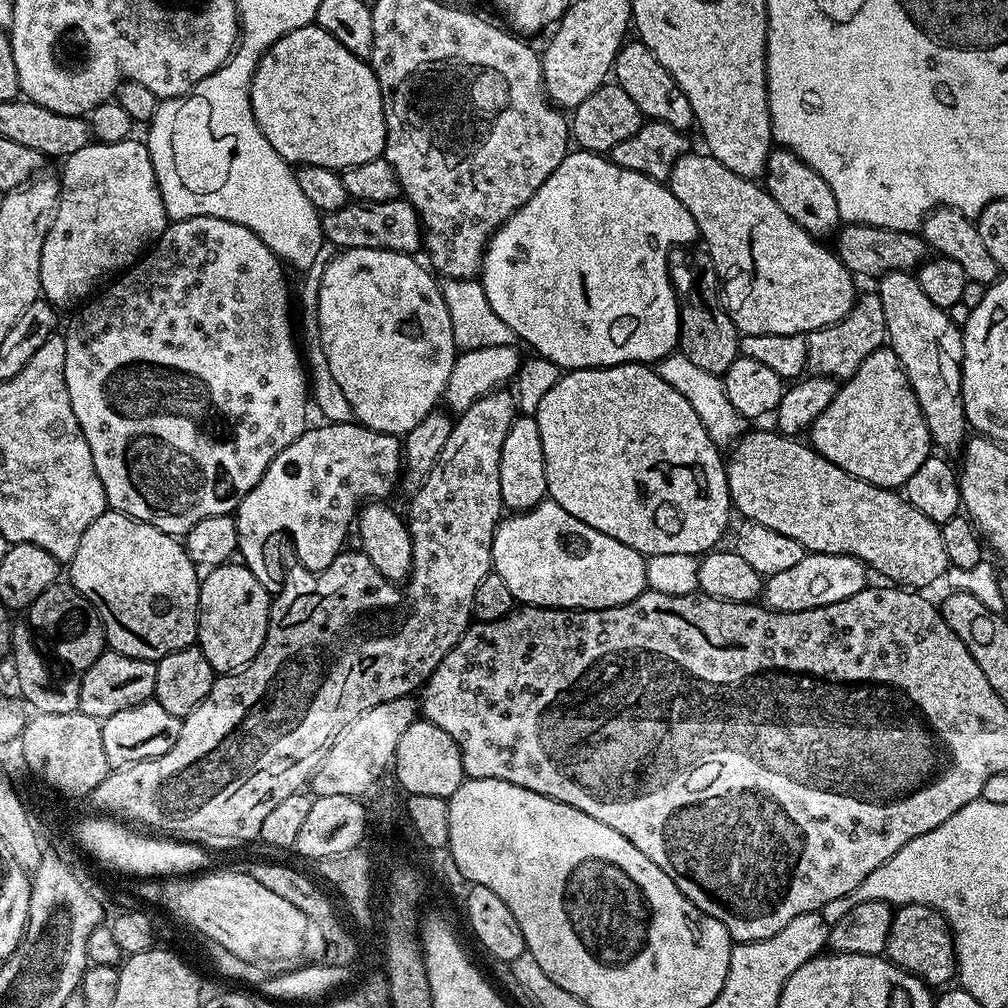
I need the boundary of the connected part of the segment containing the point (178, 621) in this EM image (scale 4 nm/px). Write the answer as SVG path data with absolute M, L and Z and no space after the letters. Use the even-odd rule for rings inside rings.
M105 510L82 534L70 568L70 582L96 608L104 624L104 639L111 651L155 662L166 654L191 648L197 643L202 576L196 564L190 562L183 543L177 537L133 516Z

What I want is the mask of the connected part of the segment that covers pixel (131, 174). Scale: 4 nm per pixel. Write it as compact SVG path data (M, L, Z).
M136 139L109 144L90 142L78 150L78 154L70 154L63 161L64 173L58 176L60 201L54 222L46 234L40 259L40 290L43 299L57 309L63 310L71 304L79 305L87 301L97 291L96 283L103 276L111 277L135 264L145 249L159 240L170 223L162 194L158 190L147 143L143 139Z

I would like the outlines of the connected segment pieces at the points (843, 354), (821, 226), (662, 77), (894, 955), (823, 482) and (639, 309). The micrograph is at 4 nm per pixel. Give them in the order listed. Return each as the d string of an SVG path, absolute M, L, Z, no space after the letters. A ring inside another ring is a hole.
M875 291L857 295L856 304L838 322L825 328L807 333L809 373L817 376L830 376L837 382L843 382L853 376L870 354L885 347L888 339L886 318L882 314L882 302Z
M773 147L768 156L768 165L764 167L762 184L768 189L774 202L778 202L778 206L782 206L782 210L786 210L786 214L790 214L790 218L794 218L794 222L798 222L798 226L802 226L802 230L806 230L811 236L828 238L841 227L838 202L834 202L834 193L830 191L830 186L826 186L826 178L822 178L818 170L806 166L806 162L802 162L802 158L798 158L798 154L794 154L789 148Z
M639 38L629 39L620 47L614 65L614 80L622 90L626 90L626 94L630 94L630 98L634 98L638 110L645 117L661 120L681 130L688 130L688 127L691 129L695 125L696 115L690 106L690 98L686 98L666 66L654 58L652 51Z
M901 904L893 911L886 956L893 964L914 973L929 986L948 986L957 979L956 946L952 929L943 914L930 905Z
M745 431L739 440L735 441L732 453L727 453L726 467L728 470L728 492L732 496L732 507L737 513L744 515L745 521L753 524L761 524L770 530L778 530L778 534L786 534L786 538L794 538L794 542L798 542L804 547L805 553L821 552L822 554L842 554L843 556L853 556L858 558L873 573L876 572L880 576L885 576L885 581L891 582L896 586L903 586L909 590L928 590L932 583L939 578L940 575L949 571L950 565L946 558L946 545L942 542L942 530L940 525L935 524L930 518L926 518L926 514L922 514L922 510L918 510L911 504L899 491L891 488L879 488L865 480L854 478L850 474L846 474L846 470L842 470L838 466L834 466L824 456L816 453L815 448L802 442L803 439L785 436L779 431L772 432L752 432Z
M583 150L569 151L568 157L534 190L534 198L519 208L505 224L488 239L488 247L484 249L484 261L480 263L478 279L486 290L486 302L490 302L490 310L510 326L517 341L529 344L537 357L544 357L561 370L574 368L609 368L615 364L646 364L655 365L677 351L680 343L680 301L676 298L676 289L672 286L672 277L668 275L668 258L674 246L688 246L697 239L696 223L674 198L667 183L650 178L646 174L638 174L634 170L622 170L607 155L599 152Z

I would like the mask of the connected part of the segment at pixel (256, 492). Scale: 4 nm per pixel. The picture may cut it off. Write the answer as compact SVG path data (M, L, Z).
M320 422L317 428L309 427L262 474L258 486L242 498L234 513L238 526L238 556L245 566L266 586L269 594L276 593L276 568L268 568L268 556L264 556L264 540L268 540L268 532L276 532L276 528L288 528L292 536L296 536L296 548L300 548L300 556L304 556L304 564L308 564L308 574L326 570L334 558L345 551L344 539L350 536L350 525L358 515L358 509L369 498L384 498L388 492L388 476L399 481L402 476L402 440L399 436L391 436L365 424L329 424Z

